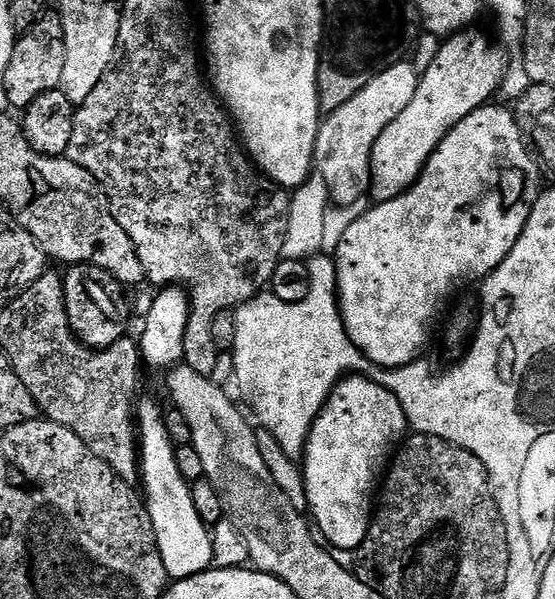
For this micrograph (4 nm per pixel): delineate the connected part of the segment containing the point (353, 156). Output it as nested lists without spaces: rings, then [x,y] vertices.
[[[410,62],[394,63],[392,67],[380,71],[377,77],[373,77],[373,81],[369,81],[369,85],[365,85],[365,89],[361,89],[361,93],[357,93],[357,97],[353,97],[353,101],[345,101],[345,105],[341,105],[341,109],[330,112],[320,122],[319,136],[315,142],[313,167],[325,181],[331,194],[332,204],[340,203],[343,207],[351,207],[362,195],[368,194],[371,185],[373,145],[377,145],[377,137],[381,137],[381,133],[385,133],[387,126],[405,110],[405,105],[409,105],[409,101],[413,101],[413,93],[417,93],[419,76],[420,72],[416,71]]]

